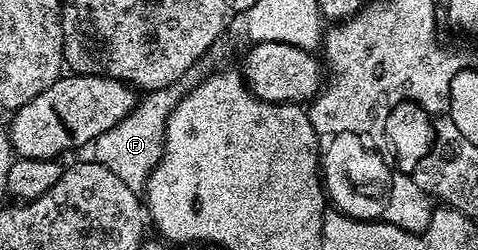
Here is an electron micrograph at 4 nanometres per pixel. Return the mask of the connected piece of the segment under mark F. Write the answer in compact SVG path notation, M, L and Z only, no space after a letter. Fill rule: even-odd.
M222 39L212 44L199 60L191 65L175 84L165 88L148 90L137 102L136 108L121 120L114 129L105 131L103 135L92 142L92 158L101 165L115 172L124 183L132 190L142 192L149 175L162 159L165 150L165 133L167 119L183 97L194 90L200 83L232 63L235 49L229 39Z

